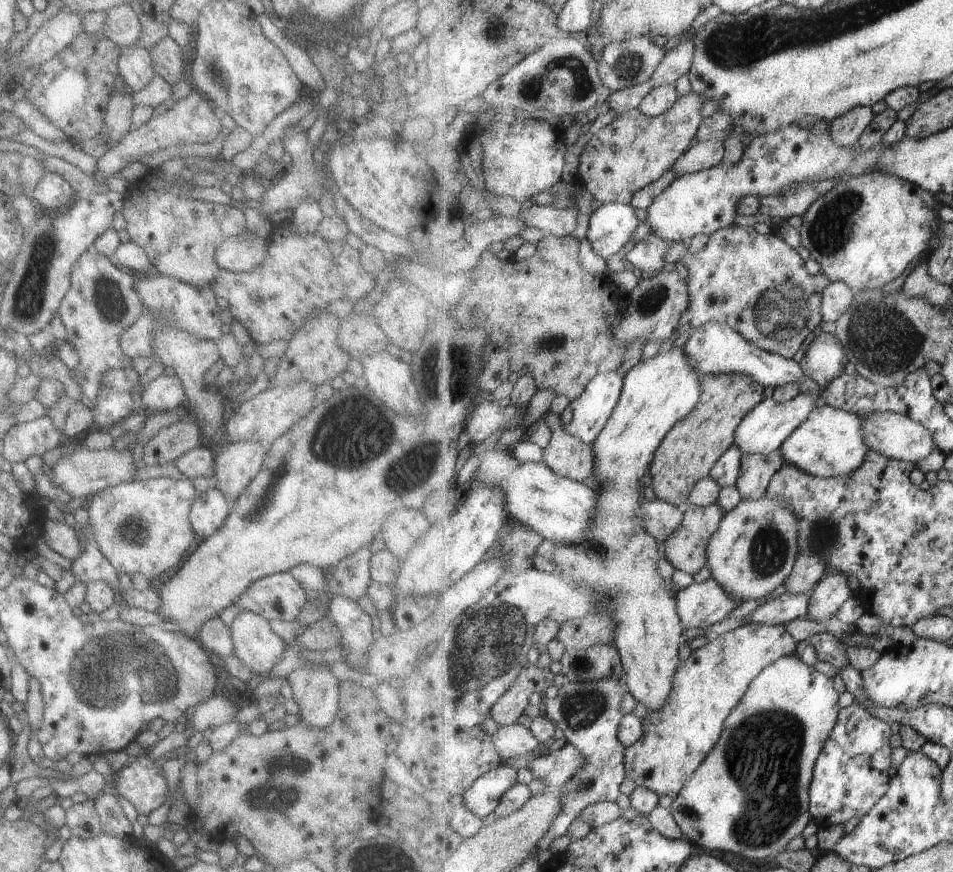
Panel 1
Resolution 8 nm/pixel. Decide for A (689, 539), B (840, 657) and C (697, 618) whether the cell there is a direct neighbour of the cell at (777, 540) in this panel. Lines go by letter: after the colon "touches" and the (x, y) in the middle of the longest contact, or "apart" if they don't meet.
A: touches (712, 536)
B: apart
C: touches (725, 589)

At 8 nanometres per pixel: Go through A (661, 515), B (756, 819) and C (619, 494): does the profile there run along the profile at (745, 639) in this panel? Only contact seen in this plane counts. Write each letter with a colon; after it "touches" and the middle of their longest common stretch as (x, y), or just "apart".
A: apart
B: touches (728, 716)
C: touches (669, 693)

